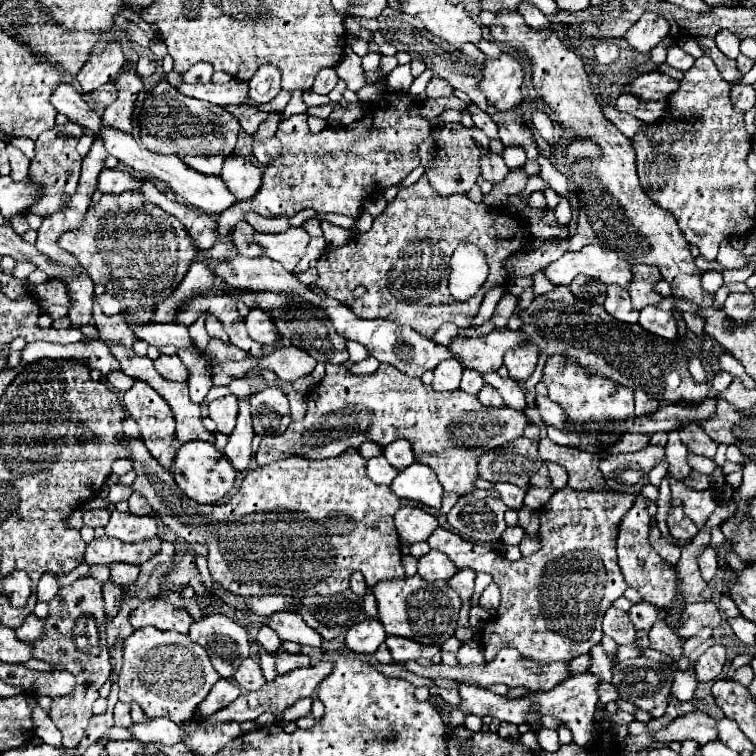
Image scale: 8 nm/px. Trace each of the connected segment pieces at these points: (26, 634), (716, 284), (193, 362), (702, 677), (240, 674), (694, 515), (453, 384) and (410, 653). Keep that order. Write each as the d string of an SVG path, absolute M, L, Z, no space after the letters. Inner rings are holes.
M35 614L25 618L23 626L17 628L17 638L25 642L37 642L43 638L43 634L45 634L45 620L37 618Z
M709 270L709 272L703 272L701 276L701 288L709 294L715 294L719 288L723 286L723 276L715 270Z
M179 348L177 350L177 356L181 358L181 362L187 366L189 370L189 378L187 378L187 384L189 384L189 394L191 394L191 400L201 404L205 394L209 392L209 388L213 386L211 382L211 366L207 362L207 358L199 352L199 350L185 350L185 348Z
M715 644L711 646L705 654L701 654L695 662L695 676L699 682L709 682L715 680L727 660L727 648L723 644Z
M247 658L247 660L241 662L241 666L237 668L237 672L233 674L235 682L239 684L239 688L241 688L243 692L257 690L257 688L261 688L261 684L265 682L263 676L261 676L261 682L259 682L259 674L255 674L255 670L253 670L255 666L257 666L257 664L253 662L253 658Z
M667 476L671 484L671 496L681 498L685 514L695 522L695 526L701 530L709 518L709 514L719 506L719 500L715 498L715 488L707 490L691 490L685 482L677 480L675 476Z
M443 360L437 368L435 368L435 380L433 380L433 388L437 392L449 392L449 390L457 390L459 382L461 382L461 374L463 374L463 366L455 360Z
M387 636L385 644L391 650L395 662L433 658L439 652L439 646L425 646L425 644L417 644L415 640L405 640L405 638L399 638L399 636L397 638L395 636Z

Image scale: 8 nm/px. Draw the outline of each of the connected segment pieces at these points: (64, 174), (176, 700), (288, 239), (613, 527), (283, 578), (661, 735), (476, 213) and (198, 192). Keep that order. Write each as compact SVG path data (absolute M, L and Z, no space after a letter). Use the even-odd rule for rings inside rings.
M69 122L65 126L55 126L49 132L43 132L39 136L39 140L35 142L35 158L31 162L29 168L29 180L39 182L41 188L41 198L37 198L37 202L33 206L29 206L23 216L27 214L37 214L41 218L57 214L57 210L61 210L73 196L73 192L77 190L77 182L79 182L79 174L81 174L81 156L75 150L79 138L83 134L83 128L75 122Z
M157 628L135 630L123 642L123 666L119 672L119 700L137 702L149 718L165 716L177 724L189 724L195 708L203 702L211 686L219 680L209 654L179 632L161 632Z
M299 226L281 234L255 234L255 242L265 248L265 256L283 264L285 270L293 270L305 256L311 236Z
M568 486L557 490L539 510L541 548L517 562L507 560L499 550L471 544L441 526L433 530L427 540L431 548L445 552L457 568L489 572L501 590L497 614L481 626L487 662L503 646L517 648L541 664L569 662L601 642L603 614L627 590L617 566L615 544L619 522L633 502L633 494L621 492L574 491Z
M129 438L129 450L133 452L133 470L137 472L131 488L149 500L155 514L161 516L161 520L179 538L207 546L207 562L213 582L233 594L281 594L291 598L325 596L347 590L349 576L357 570L365 576L369 586L375 586L381 580L405 576L401 566L401 540L393 524L393 516L401 508L401 500L393 496L389 486L375 484L367 478L365 458L355 448L349 448L335 458L307 460L303 456L289 456L267 466L257 466L245 476L239 492L221 506L189 500L177 488L173 474L157 464L143 442Z
M689 712L683 716L677 716L667 726L663 726L657 732L651 732L657 742L669 744L669 742L685 742L695 740L699 744L707 744L711 740L717 740L717 728L715 720L705 712Z
M423 174L413 186L399 190L395 200L375 218L375 228L355 234L345 246L327 248L317 260L315 268L319 276L315 284L329 298L351 306L361 318L389 318L397 324L409 324L415 332L433 338L437 328L445 322L469 326L471 318L479 312L485 292L507 280L503 264L509 254L543 246L543 240L535 238L535 244L529 246L525 240L531 242L531 232L521 220L511 218L503 210L489 208L483 202L473 204L465 194L439 196ZM463 242L483 248L489 276L473 298L459 302L449 294L447 276L449 258Z
M127 146L125 152L129 154L127 156L127 166L131 166L137 172L145 172L145 174L157 178L157 180L163 180L175 194L179 194L179 198L187 206L193 206L197 210L203 210L205 214L221 214L225 208L233 206L237 202L237 198L233 196L233 192L229 192L229 188L225 186L225 182L221 180L221 176L193 172L175 154L169 154L169 156L153 154L153 152L149 152L149 150L141 148L141 146Z

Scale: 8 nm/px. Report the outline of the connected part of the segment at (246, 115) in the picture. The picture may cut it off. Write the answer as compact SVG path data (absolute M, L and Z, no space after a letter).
M239 104L239 106L225 106L225 110L233 112L241 124L241 128L247 132L247 134L253 134L257 132L259 124L263 120L267 120L269 112L265 110L259 110L259 108L253 108L253 106L245 106L245 104Z

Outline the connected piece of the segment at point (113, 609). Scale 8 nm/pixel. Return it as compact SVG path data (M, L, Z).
M107 580L107 582L103 584L103 600L105 600L105 614L107 614L107 620L111 620L113 616L117 616L121 594L123 594L123 588L117 586L117 584L113 584L111 580Z

